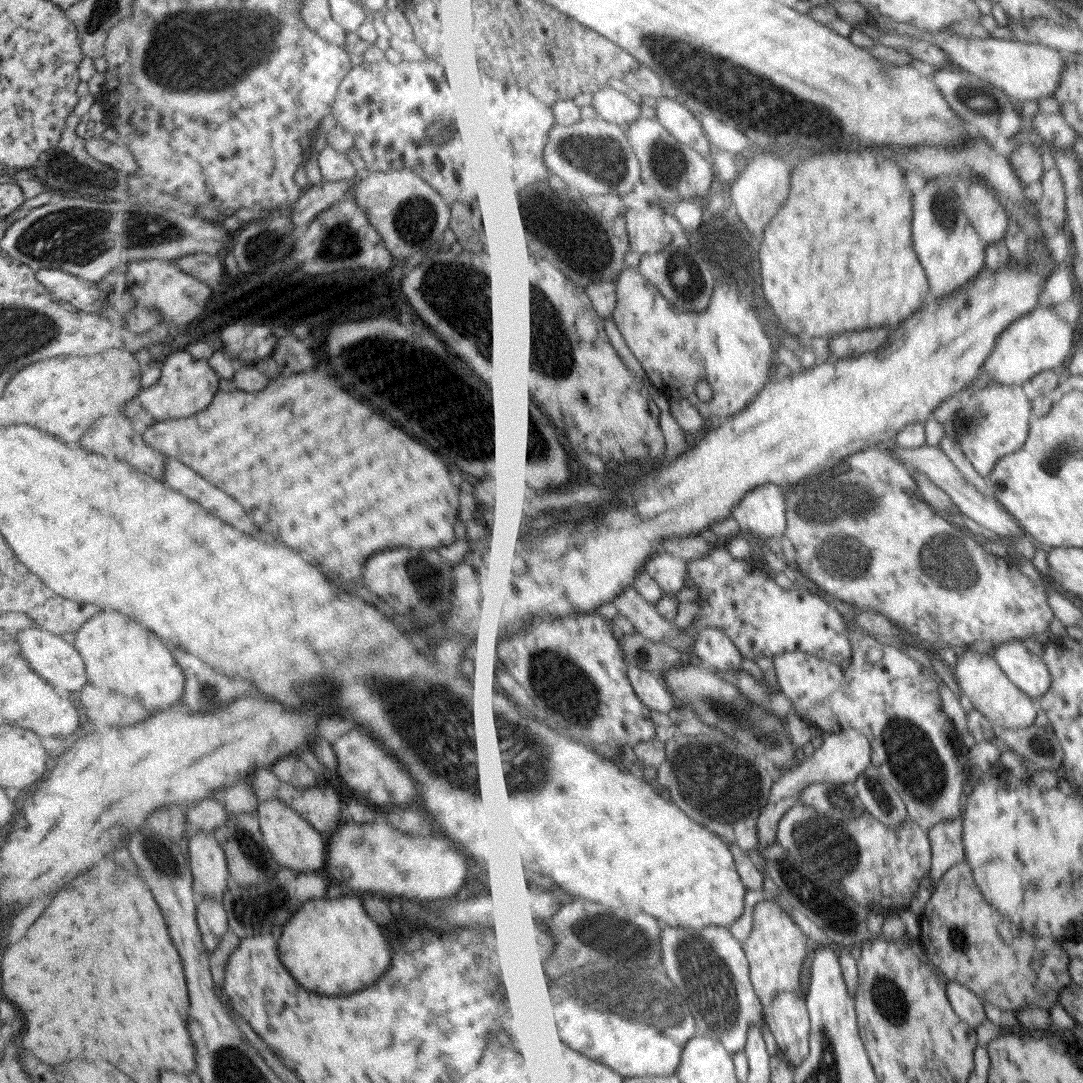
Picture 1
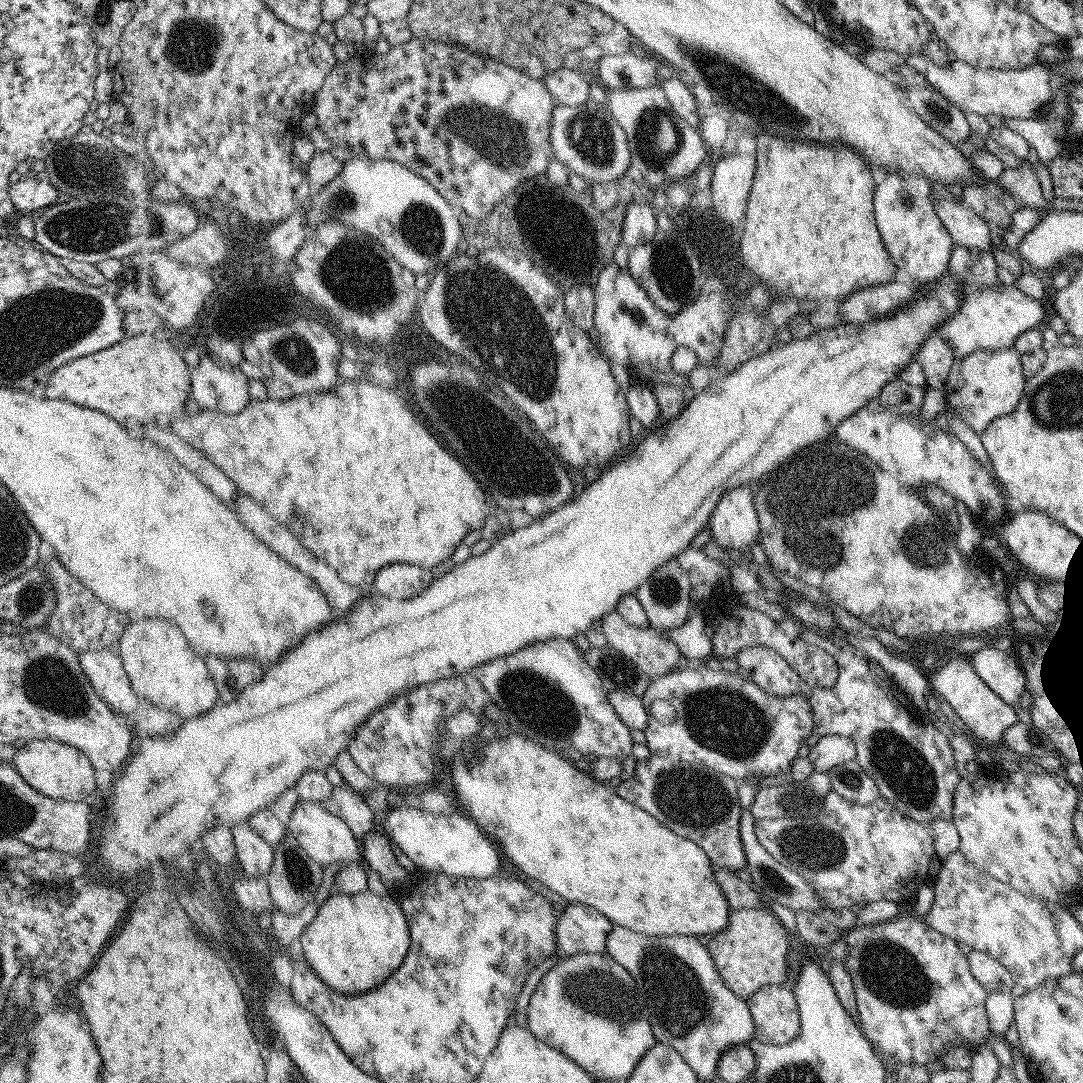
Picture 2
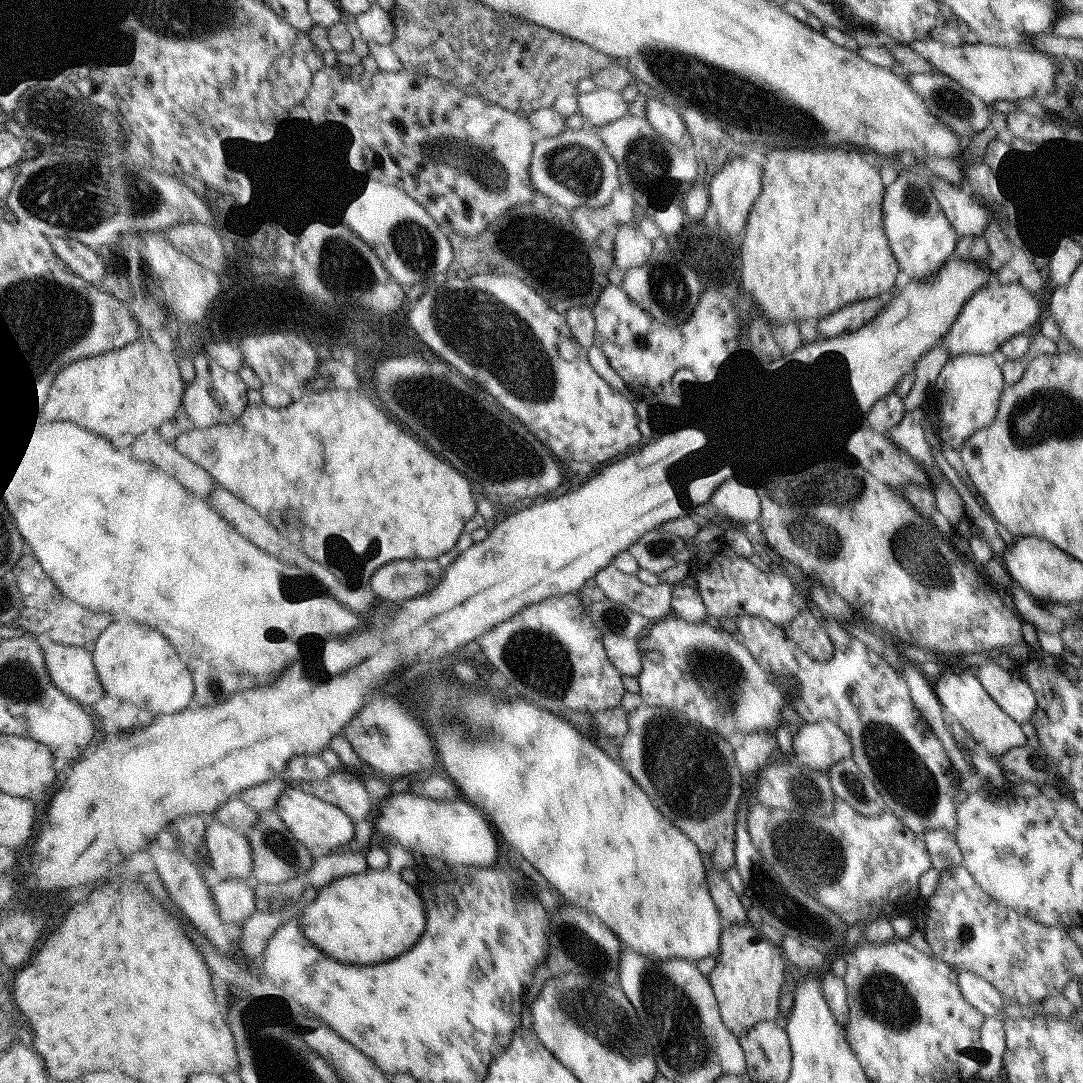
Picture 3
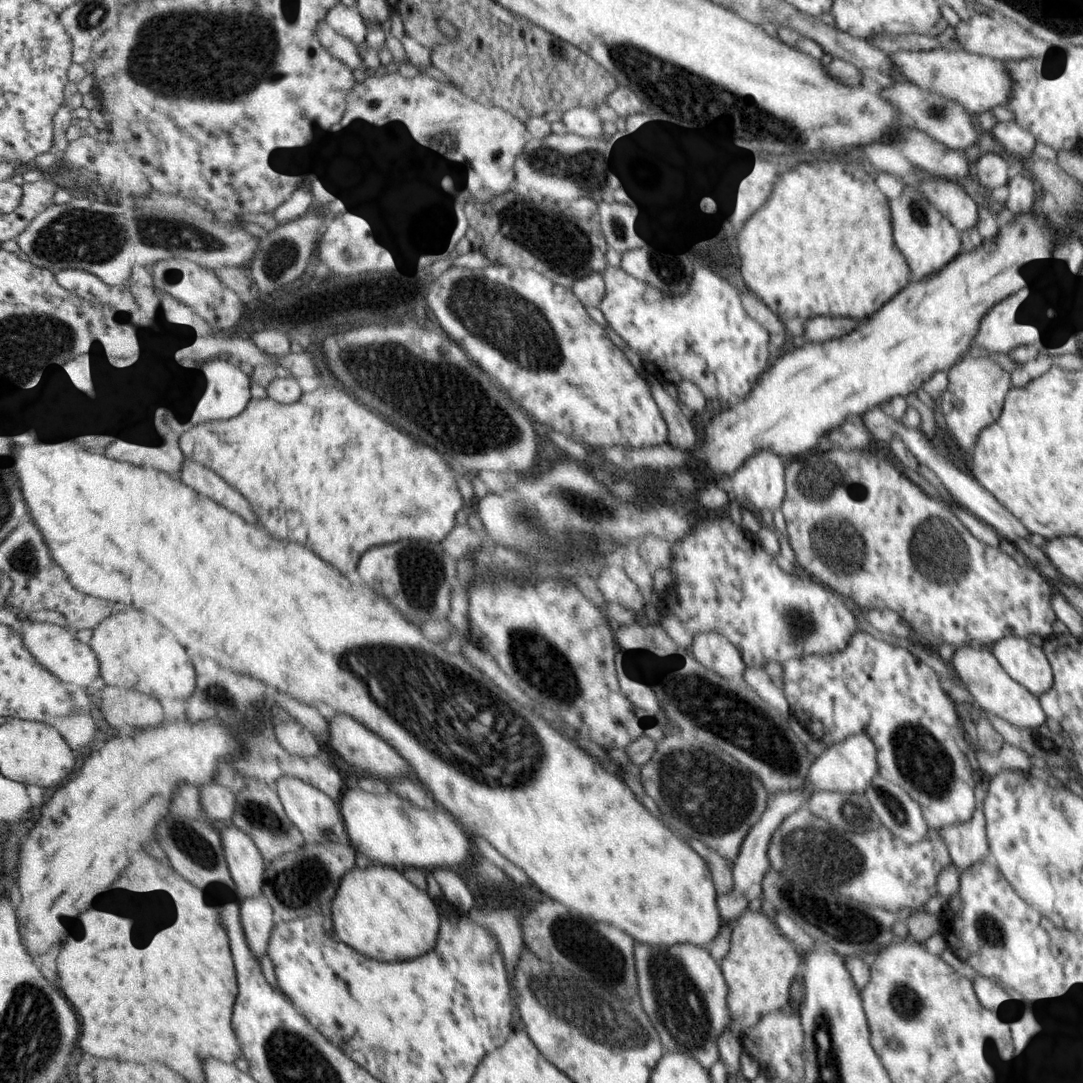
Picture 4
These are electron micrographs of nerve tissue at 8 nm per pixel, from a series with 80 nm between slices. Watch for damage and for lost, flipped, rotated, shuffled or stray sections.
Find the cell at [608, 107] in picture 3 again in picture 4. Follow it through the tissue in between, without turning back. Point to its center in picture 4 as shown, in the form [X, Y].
[583, 121]

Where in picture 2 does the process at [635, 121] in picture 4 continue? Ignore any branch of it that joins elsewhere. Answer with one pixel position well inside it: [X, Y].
[680, 93]

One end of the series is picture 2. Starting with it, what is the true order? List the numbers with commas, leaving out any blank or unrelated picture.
2, 3, 1, 4

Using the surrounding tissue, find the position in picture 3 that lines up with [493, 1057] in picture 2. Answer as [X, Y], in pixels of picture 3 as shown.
[504, 1056]

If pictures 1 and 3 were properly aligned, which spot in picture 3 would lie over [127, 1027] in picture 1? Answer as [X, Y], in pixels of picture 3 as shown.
[148, 1034]

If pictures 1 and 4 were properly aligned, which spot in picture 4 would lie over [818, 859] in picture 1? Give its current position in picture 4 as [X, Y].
[813, 869]

